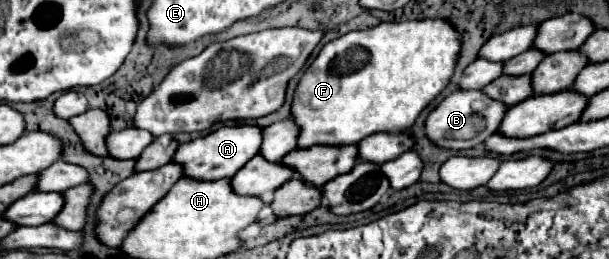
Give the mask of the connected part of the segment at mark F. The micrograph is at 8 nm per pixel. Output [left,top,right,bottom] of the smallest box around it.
[292,19,460,149]

